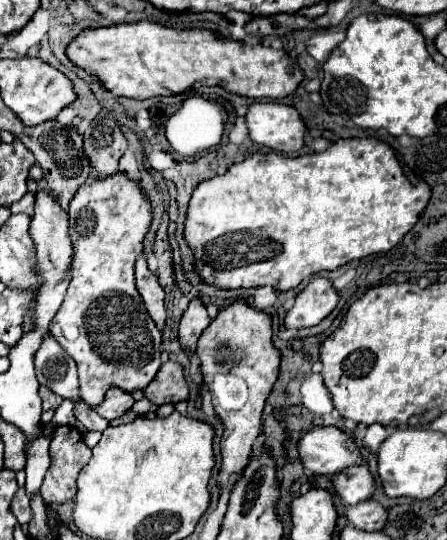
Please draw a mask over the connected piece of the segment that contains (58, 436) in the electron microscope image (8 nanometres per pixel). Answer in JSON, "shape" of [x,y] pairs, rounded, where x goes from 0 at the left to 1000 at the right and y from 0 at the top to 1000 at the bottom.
{"shape":[[[125,789],[112,837],[121,856],[103,874],[89,915],[103,933],[139,933],[170,922],[170,885],[183,863],[206,848],[206,833],[188,822],[183,804],[166,789]]]}

